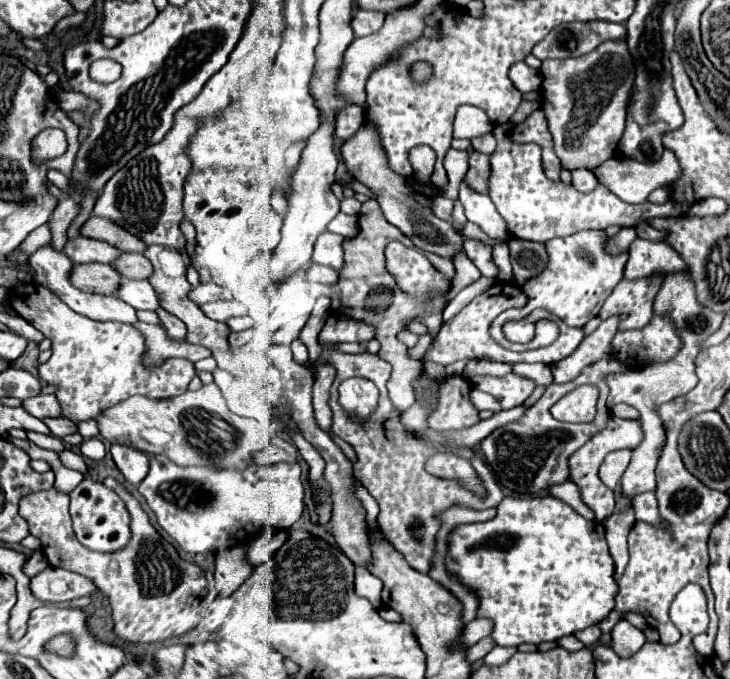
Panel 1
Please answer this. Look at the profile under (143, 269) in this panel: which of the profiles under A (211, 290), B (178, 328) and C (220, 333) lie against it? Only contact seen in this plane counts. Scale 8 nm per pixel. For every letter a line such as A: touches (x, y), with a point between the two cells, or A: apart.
A: apart
B: apart
C: touches (151, 263)

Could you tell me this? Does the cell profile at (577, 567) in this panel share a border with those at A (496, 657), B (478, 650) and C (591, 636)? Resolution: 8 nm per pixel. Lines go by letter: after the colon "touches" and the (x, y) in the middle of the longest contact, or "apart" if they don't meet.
A: touches (506, 645)
B: touches (493, 640)
C: touches (585, 628)

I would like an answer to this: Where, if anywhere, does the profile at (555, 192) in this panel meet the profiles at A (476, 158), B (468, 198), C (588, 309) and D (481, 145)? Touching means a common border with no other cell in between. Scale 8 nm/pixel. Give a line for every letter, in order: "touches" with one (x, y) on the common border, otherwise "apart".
A: touches (489, 174)
B: touches (500, 214)
C: touches (574, 233)
D: touches (495, 142)

